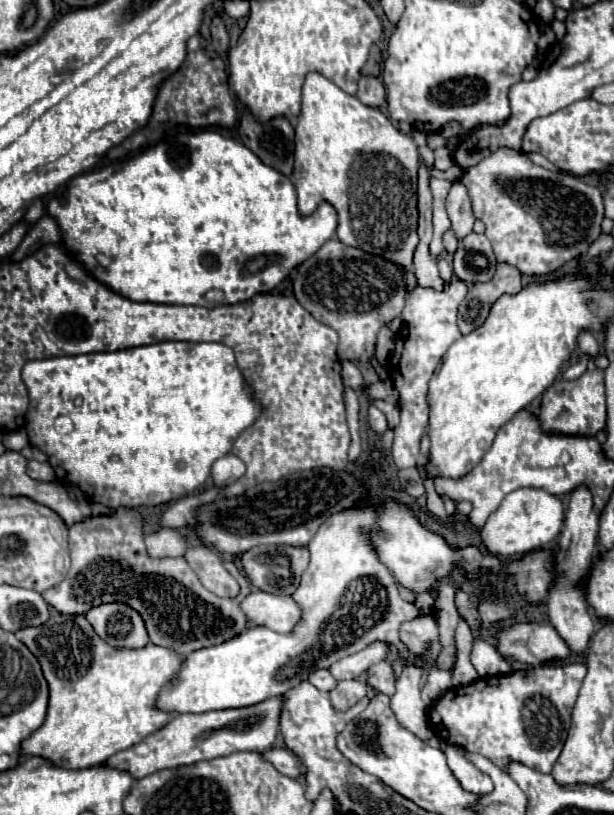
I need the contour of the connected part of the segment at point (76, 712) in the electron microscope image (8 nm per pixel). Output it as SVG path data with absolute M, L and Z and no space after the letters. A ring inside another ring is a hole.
M56 611L40 627L18 629L16 637L38 657L50 685L46 721L22 741L24 755L48 757L54 765L66 769L102 765L114 753L140 743L170 721L172 715L156 703L160 689L184 665L180 653L152 643L140 649L116 649L88 625L84 615L62 615ZM78 653L92 653L92 663L80 677Z

